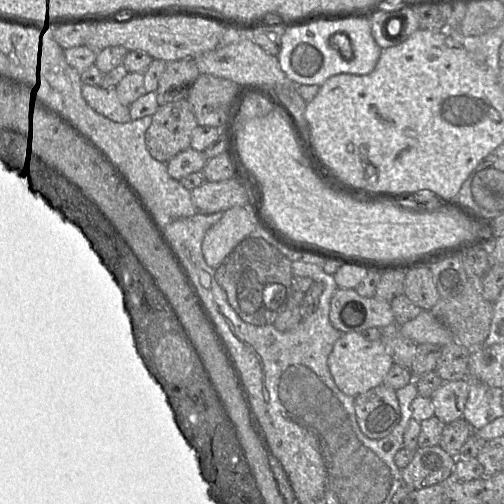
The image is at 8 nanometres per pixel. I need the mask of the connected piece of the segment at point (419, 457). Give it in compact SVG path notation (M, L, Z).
M440 445L418 447L411 462L402 469L403 484L411 490L446 483L454 478L457 457L448 454Z

